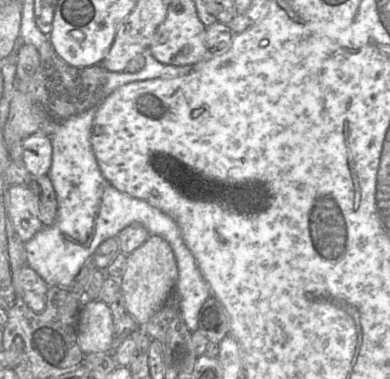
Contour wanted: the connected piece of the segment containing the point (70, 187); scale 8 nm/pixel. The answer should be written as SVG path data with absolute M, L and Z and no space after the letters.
M145 53L145 59L145 66L139 72L106 72L107 90L103 95L101 92L99 102L68 120L54 135L51 135L53 152L48 175L56 193L58 214L53 226L43 227L25 243L27 265L49 286L56 285L70 289L77 274L91 260L102 242L115 237L126 226L139 223L150 235L158 235L165 239L173 250L178 266L178 281L174 292L178 296L185 325L192 333L199 329L199 312L203 303L213 294L197 260L185 243L178 224L169 214L152 203L134 198L113 187L102 175L90 141L93 120L99 106L117 88L132 82L179 77L190 73L194 68L162 64L150 53Z

